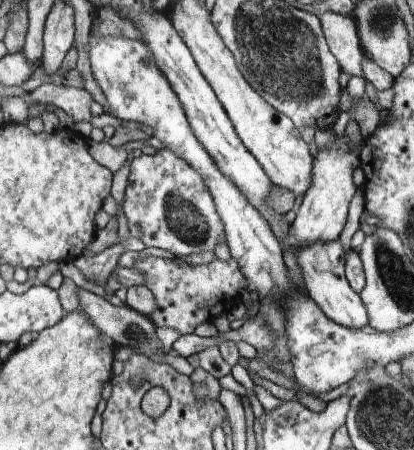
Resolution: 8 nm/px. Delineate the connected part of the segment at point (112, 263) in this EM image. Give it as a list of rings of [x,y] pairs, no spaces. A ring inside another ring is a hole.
[[[117,242],[108,250],[98,253],[98,256],[92,256],[92,258],[88,258],[85,253],[82,253],[82,258],[77,258],[74,265],[86,279],[98,286],[103,286],[112,276],[112,270],[119,266],[120,256],[127,251]]]

